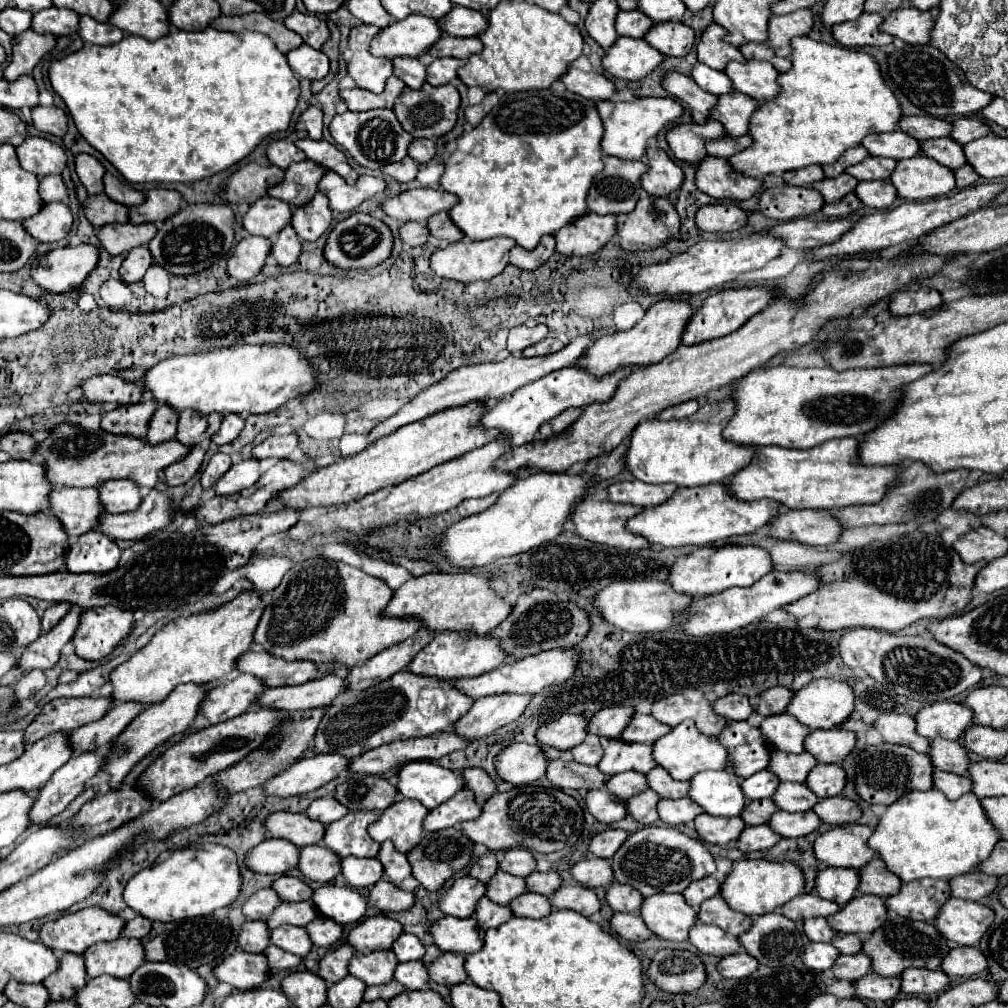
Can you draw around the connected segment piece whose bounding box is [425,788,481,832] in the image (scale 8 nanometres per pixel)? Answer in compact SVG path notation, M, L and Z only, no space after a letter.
M463 788L455 798L451 798L449 802L443 802L443 806L437 806L435 810L429 812L425 830L433 832L433 830L451 828L451 826L457 826L459 822L475 820L479 816L481 816L481 806L475 802L475 794Z

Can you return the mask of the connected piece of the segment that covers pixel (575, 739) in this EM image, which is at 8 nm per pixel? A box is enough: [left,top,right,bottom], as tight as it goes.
[537,714,589,750]

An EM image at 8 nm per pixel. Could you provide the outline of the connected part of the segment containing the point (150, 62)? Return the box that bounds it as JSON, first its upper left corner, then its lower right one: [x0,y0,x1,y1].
[49,26,301,184]

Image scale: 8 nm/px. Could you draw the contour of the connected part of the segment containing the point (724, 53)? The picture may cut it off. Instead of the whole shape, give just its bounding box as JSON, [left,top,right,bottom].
[697,24,745,70]

